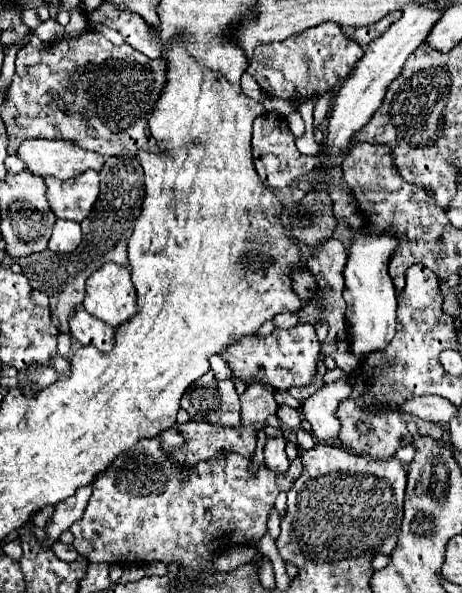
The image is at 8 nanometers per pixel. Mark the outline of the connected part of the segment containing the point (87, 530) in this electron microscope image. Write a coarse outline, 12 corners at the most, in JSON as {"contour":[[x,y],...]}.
{"contour":[[157,438],[95,478],[89,562],[209,568],[267,532],[285,474],[229,454],[179,472]]}

